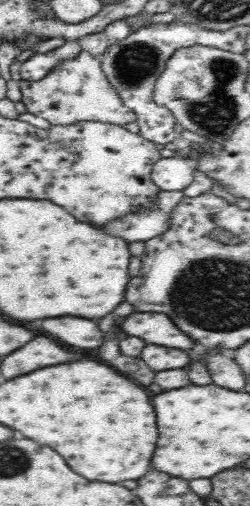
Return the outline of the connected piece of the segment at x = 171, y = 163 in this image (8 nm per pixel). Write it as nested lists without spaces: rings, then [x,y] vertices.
[[[187,157],[161,158],[153,164],[152,178],[163,191],[183,191],[193,181],[194,166]]]

